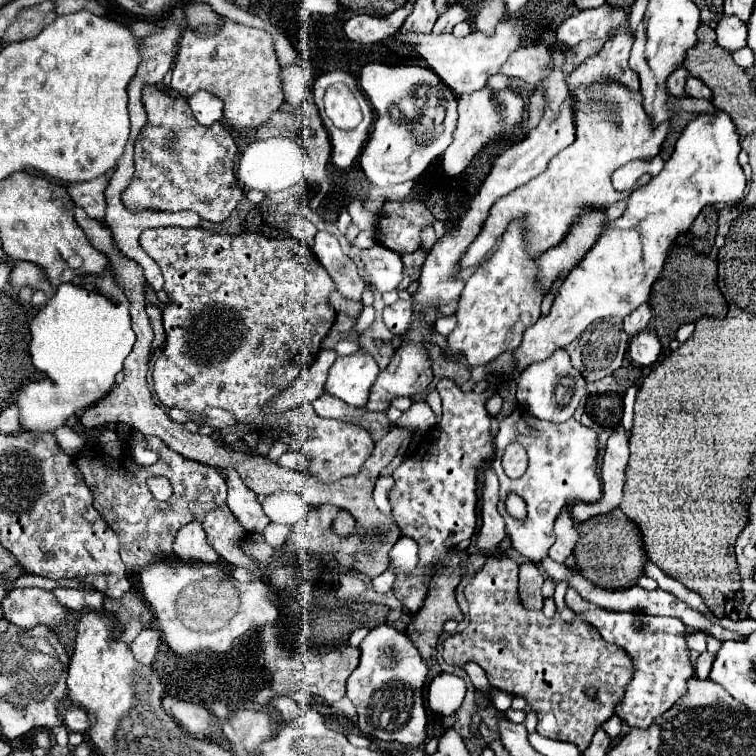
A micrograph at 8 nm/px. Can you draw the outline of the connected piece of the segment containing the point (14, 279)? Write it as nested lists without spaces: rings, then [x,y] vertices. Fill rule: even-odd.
[[[17,261],[17,265],[11,271],[11,279],[9,283],[13,285],[15,291],[19,291],[23,285],[29,285],[31,289],[41,289],[47,297],[53,297],[55,291],[49,283],[49,277],[45,275],[45,271],[41,271],[41,267],[37,267],[35,263],[25,263],[25,261]]]

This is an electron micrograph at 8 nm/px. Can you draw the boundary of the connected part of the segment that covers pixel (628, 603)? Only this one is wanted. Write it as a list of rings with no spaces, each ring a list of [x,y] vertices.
[[[545,557],[545,559],[541,561],[541,567],[543,567],[543,571],[547,573],[549,579],[553,579],[555,583],[559,583],[559,581],[567,581],[567,585],[573,587],[583,599],[587,599],[589,603],[595,603],[597,607],[605,607],[607,611],[617,611],[617,613],[625,613],[625,611],[629,611],[629,613],[645,613],[645,615],[673,615],[673,617],[679,617],[689,629],[695,629],[695,631],[709,631],[709,633],[711,633],[713,637],[717,637],[719,641],[741,639],[741,637],[743,637],[743,635],[733,633],[733,631],[727,631],[727,629],[723,629],[723,627],[719,627],[719,625],[711,625],[711,623],[709,623],[709,621],[707,621],[697,609],[687,607],[683,601],[679,601],[679,599],[677,599],[675,595],[671,595],[671,593],[665,593],[663,589],[645,591],[645,589],[641,589],[639,585],[633,585],[633,587],[629,587],[629,589],[625,589],[625,591],[605,591],[605,589],[595,587],[593,583],[589,583],[583,575],[575,573],[573,569],[565,569],[563,563],[557,563],[557,561],[549,559],[549,557]]]

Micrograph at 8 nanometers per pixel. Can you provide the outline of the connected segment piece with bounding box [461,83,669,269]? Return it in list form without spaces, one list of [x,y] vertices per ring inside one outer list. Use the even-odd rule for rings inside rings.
[[[605,83],[605,99],[609,99],[613,107],[621,107],[621,115],[617,115],[617,111],[609,111],[609,115],[605,115],[605,123],[597,123],[597,127],[593,127],[593,119],[575,119],[577,139],[573,145],[569,145],[565,151],[559,151],[549,161],[547,169],[531,179],[525,187],[517,187],[517,191],[497,199],[483,225],[483,231],[463,255],[461,269],[479,265],[481,253],[489,253],[495,247],[495,239],[499,239],[509,221],[517,217],[525,219],[531,253],[541,255],[543,251],[557,247],[557,243],[565,239],[569,227],[573,227],[581,215],[607,209],[609,205],[629,197],[629,193],[617,191],[613,187],[611,175],[631,161],[653,159],[659,153],[669,127],[657,127],[657,131],[649,131],[649,117],[641,107],[641,91],[629,91],[629,87],[621,87],[621,83]]]

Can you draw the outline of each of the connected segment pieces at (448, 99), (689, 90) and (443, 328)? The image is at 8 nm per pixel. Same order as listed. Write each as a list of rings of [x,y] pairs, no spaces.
[[[367,63],[359,83],[379,115],[359,157],[371,185],[409,181],[423,173],[435,157],[443,155],[457,123],[457,99],[429,67]]]
[[[687,77],[687,83],[685,83],[685,93],[689,97],[703,97],[703,99],[711,99],[711,89],[697,77]]]
[[[441,317],[441,319],[437,319],[435,329],[437,329],[443,337],[447,337],[449,331],[453,331],[455,325],[457,325],[457,319],[455,319],[455,317]]]

